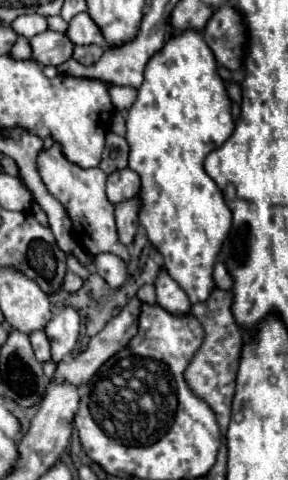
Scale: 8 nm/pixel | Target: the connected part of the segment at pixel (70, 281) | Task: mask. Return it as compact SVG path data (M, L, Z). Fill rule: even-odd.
M66 272L64 282L62 282L62 290L66 290L66 292L78 292L80 288L82 288L82 280L76 274Z

